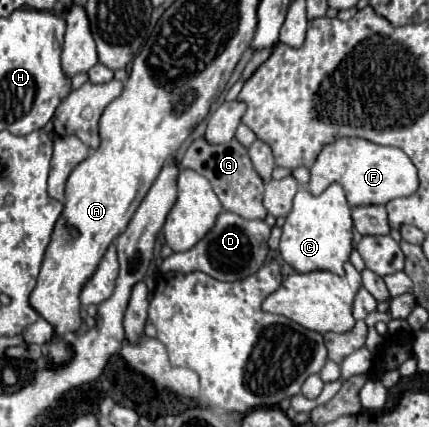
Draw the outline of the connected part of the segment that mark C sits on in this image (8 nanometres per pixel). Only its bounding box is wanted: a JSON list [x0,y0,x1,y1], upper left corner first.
[279,184,353,274]

